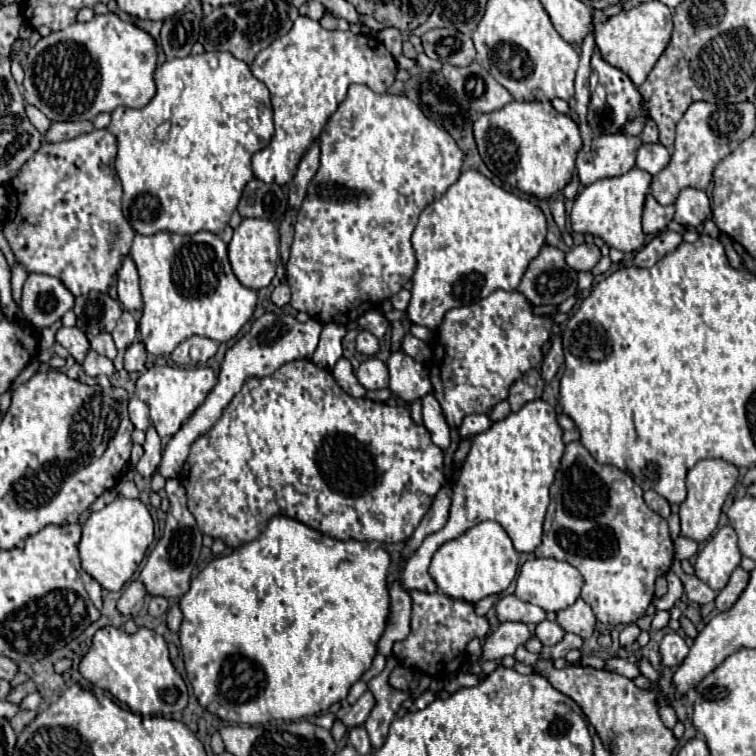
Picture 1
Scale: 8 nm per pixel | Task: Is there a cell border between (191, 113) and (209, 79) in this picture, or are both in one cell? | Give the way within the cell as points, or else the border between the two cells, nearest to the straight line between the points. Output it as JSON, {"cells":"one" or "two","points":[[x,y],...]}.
{"cells":"one","points":[[201,96]]}

